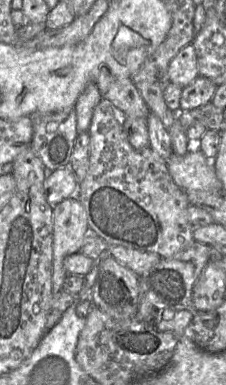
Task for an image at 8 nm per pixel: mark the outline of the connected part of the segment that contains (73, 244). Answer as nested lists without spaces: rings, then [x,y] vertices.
[[[70,197],[56,204],[53,209],[53,260],[52,260],[52,292],[59,293],[63,289],[63,283],[68,273],[66,272],[63,261],[74,253],[78,253],[83,245],[83,241],[89,227],[84,208],[76,197]]]

